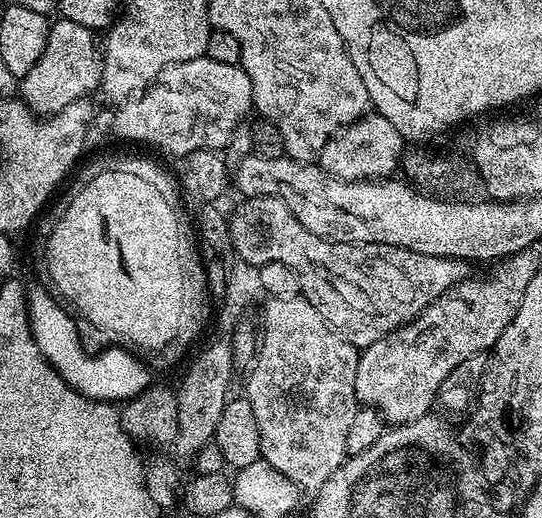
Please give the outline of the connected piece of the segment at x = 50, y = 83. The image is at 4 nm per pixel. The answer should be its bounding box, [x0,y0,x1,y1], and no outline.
[18,19,104,115]

